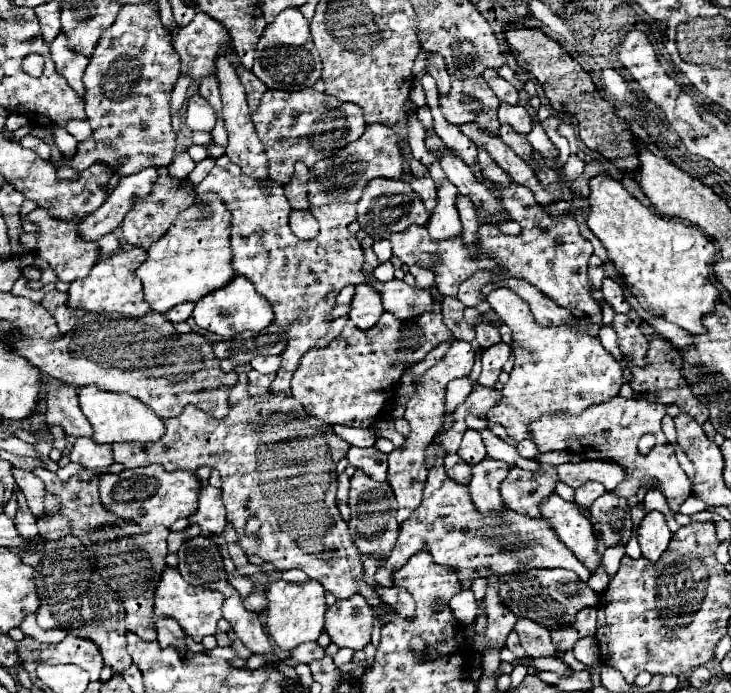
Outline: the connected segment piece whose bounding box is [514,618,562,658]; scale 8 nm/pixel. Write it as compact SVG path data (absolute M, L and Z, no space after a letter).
M520 618L516 622L516 630L520 636L520 644L526 650L528 656L532 658L540 658L540 656L554 656L560 658L560 650L552 644L550 640L550 630L528 620L528 618Z

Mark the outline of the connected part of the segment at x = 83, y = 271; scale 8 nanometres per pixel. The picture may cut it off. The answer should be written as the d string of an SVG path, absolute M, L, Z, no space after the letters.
M34 210L28 214L28 222L38 226L38 242L36 242L36 256L46 260L54 272L58 274L60 280L64 282L74 282L78 278L86 278L90 274L90 268L98 262L100 252L96 248L94 242L84 242L82 238L78 238L78 224L74 222L56 222L54 218L48 218L48 214L44 214L44 210Z

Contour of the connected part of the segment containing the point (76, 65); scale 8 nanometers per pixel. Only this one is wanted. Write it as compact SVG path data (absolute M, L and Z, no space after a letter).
M58 34L56 40L50 44L50 54L52 54L52 60L56 64L58 74L62 74L68 80L68 84L76 90L76 94L80 98L84 98L86 88L82 84L82 76L84 76L84 70L86 70L90 60L84 58L82 54L68 50L66 42L68 42L68 38L64 38L64 34Z

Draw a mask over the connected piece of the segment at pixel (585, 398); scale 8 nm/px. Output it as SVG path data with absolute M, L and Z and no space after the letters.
M498 288L488 294L488 304L514 332L512 352L516 356L508 382L504 384L500 402L490 408L487 419L502 424L510 438L530 438L528 422L552 412L580 414L592 404L608 402L618 396L624 384L620 364L602 348L598 338L588 334L586 318L578 320L578 326L548 326L542 328L534 322L530 306L514 294L510 288Z

